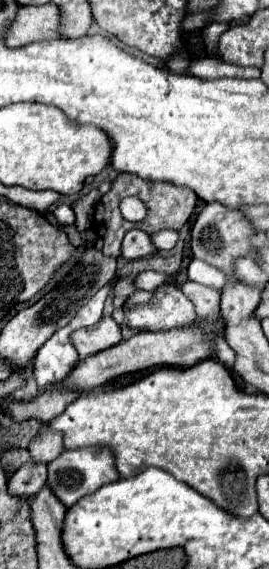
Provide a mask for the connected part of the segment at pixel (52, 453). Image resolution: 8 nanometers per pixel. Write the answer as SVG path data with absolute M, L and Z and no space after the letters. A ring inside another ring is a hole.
M40 429L40 433L28 445L28 453L36 463L50 463L62 451L64 451L64 443L60 435L56 435L54 431L44 431L44 429Z

